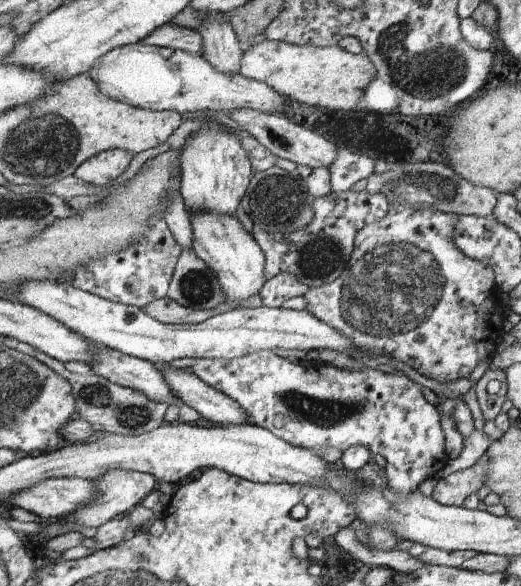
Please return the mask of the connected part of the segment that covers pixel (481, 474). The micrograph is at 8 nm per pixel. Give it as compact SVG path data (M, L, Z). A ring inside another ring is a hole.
M485 452L481 460L467 470L457 471L436 484L431 496L443 505L464 506L469 496L481 490L489 478L489 454Z

